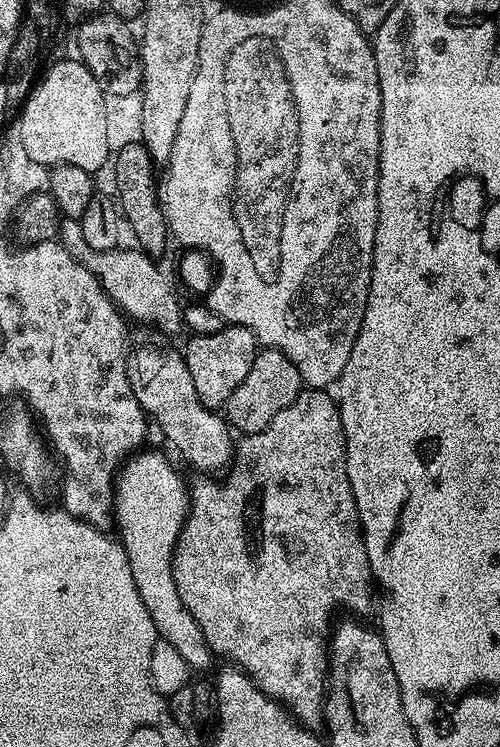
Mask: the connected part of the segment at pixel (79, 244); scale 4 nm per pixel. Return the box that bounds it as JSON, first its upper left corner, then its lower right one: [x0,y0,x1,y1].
[58,219,182,332]

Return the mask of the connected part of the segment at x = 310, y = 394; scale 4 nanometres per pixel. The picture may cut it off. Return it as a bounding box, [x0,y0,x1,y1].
[172,388,374,729]

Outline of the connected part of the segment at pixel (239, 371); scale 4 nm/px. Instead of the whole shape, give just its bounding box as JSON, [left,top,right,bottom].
[182,324,258,410]

